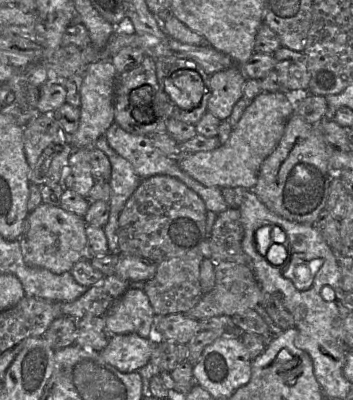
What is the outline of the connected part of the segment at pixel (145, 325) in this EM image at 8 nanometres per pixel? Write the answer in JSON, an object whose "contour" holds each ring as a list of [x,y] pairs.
{"contour":[[[130,286],[103,317],[114,335],[136,333],[143,338],[155,336],[157,316],[140,286]]]}

